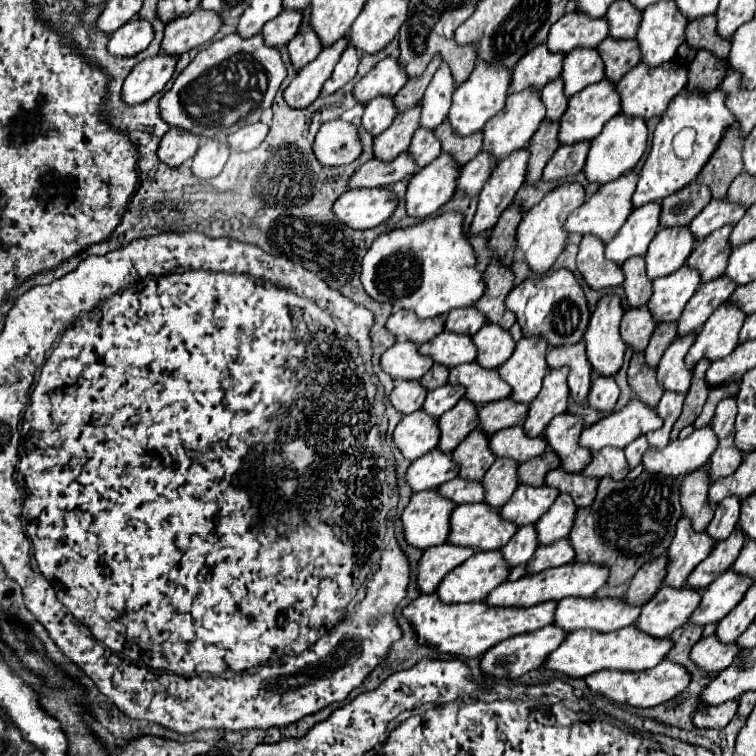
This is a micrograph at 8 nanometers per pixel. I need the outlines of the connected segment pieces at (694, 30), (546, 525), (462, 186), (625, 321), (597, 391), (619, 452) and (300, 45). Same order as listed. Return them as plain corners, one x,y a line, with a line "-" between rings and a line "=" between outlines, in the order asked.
716,16
692,20
686,28
686,44
696,50
710,50
718,58
726,58
730,54
730,40
722,40
716,34
=
560,494
556,502
550,506
550,510
536,522
540,544
550,544
560,538
566,538
574,524
574,516
576,516
576,504
572,496
=
478,152
478,156
470,160
470,164
462,166
462,172
458,178
458,190
468,196
478,194
484,182
488,180
490,172
494,172
494,168
496,168
494,156
486,156
486,152
=
646,304
642,308
626,310
626,314
622,318
620,334
622,334
624,342
634,348
634,352
642,352
646,348
654,330
656,330
656,324
654,324
654,318
650,316
650,310
646,308
=
594,376
592,380
592,388
588,392
588,404
596,410
602,410
602,412
610,412
618,400
618,386
612,380
606,380
606,376
=
602,448
602,452
592,454
592,462
586,466
586,476
612,476
612,478
626,478
630,472
630,466
626,464
626,456
622,448
=
312,28
308,32
298,32
290,42
288,42
288,52
290,60
296,70
304,68
308,62
312,62
322,50
322,44
318,44
318,36
314,36

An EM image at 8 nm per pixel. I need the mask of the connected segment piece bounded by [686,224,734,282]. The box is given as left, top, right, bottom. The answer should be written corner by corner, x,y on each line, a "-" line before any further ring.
726,224
714,230
710,236
706,236
706,240
698,242
696,248
692,250
686,264
690,268
700,270
702,282
710,282
726,272
726,260
732,252
732,246
728,240
732,228
734,228
732,224

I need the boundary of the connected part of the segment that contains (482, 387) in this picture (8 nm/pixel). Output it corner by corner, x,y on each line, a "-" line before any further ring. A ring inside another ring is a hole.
478,362
450,368
450,384
462,384
466,398
474,404
488,404
510,396
510,386
498,376
498,368
482,368

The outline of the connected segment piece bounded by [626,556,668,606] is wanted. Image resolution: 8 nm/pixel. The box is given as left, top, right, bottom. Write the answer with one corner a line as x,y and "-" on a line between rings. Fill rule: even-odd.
660,556
658,560
646,562
630,582
626,602
638,606
646,604
646,600
650,600
650,596
654,596
654,592
658,592
658,588
662,586
666,568
668,568
668,556

